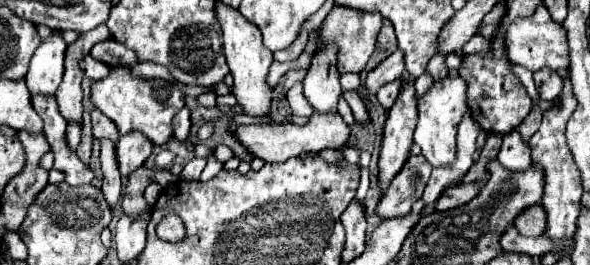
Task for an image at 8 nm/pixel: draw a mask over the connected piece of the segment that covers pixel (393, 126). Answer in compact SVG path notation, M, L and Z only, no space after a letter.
M406 81L402 93L388 111L388 119L384 127L384 139L378 159L380 191L386 191L386 187L390 187L390 179L398 175L398 171L410 157L410 147L414 143L412 139L414 127L416 127L416 91L414 91L414 83Z

